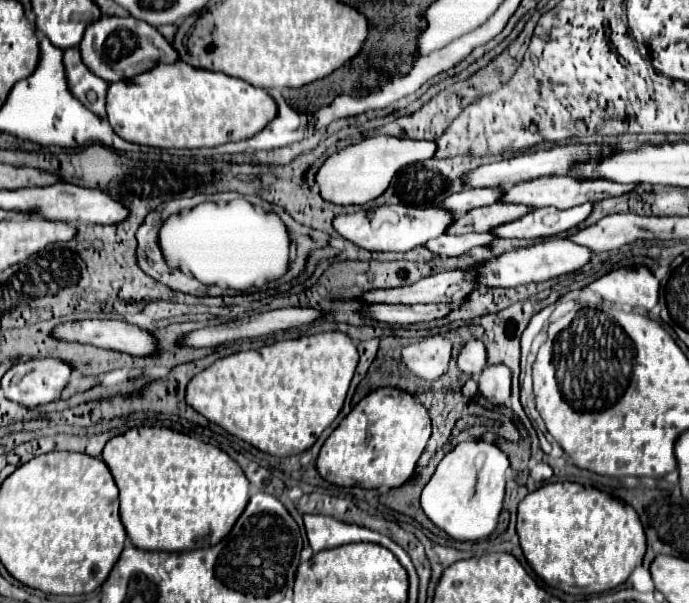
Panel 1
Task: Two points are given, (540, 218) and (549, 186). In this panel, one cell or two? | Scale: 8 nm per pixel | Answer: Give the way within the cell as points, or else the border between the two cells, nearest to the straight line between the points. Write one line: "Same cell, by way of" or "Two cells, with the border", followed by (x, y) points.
Two cells, with the border (535, 208), (540, 209), (541, 207), (553, 206), (554, 208), (565, 210), (584, 205), (588, 202), (595, 202)

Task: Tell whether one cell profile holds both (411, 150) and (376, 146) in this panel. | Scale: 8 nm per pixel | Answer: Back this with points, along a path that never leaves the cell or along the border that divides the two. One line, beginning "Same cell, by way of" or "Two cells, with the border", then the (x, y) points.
Same cell, by way of (394, 149)

